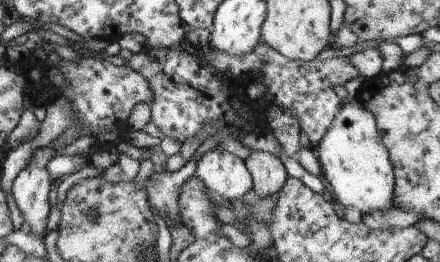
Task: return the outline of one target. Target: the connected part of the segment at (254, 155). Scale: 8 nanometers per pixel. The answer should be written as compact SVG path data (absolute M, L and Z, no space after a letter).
M250 150L243 162L251 176L252 190L257 197L269 198L278 194L287 178L279 158L269 152Z

